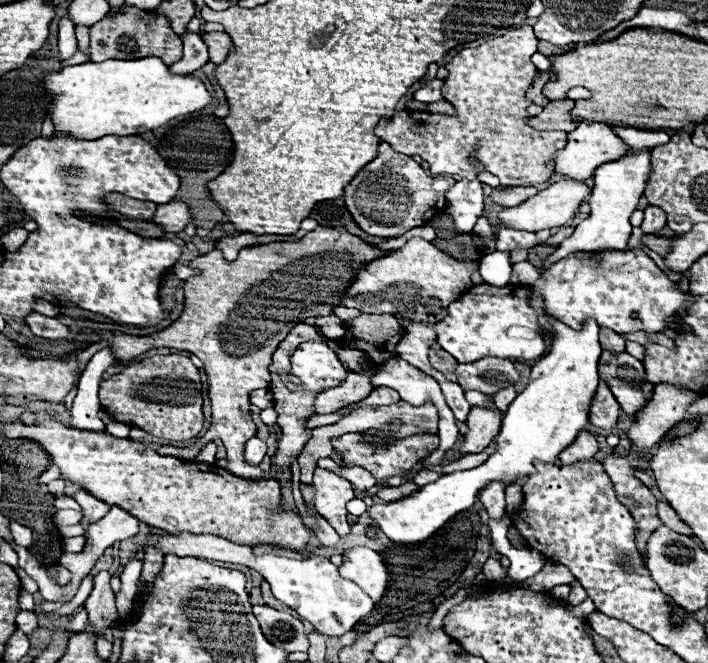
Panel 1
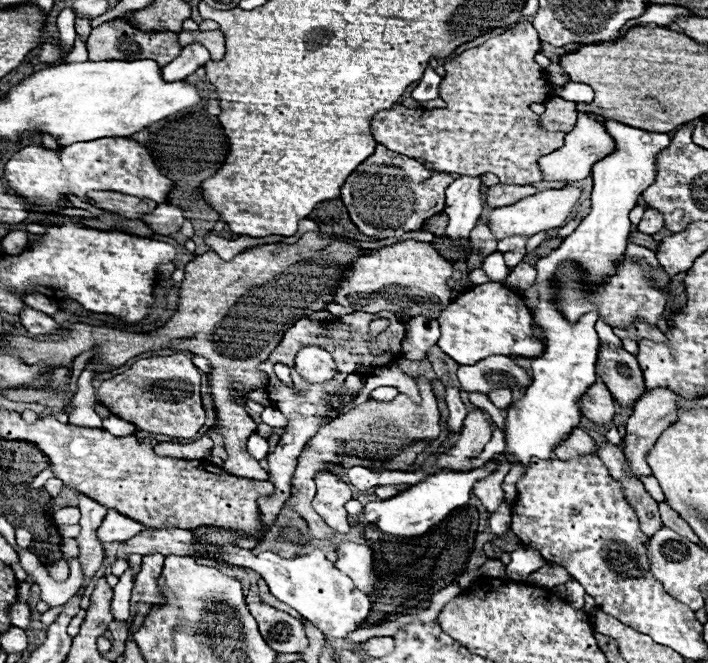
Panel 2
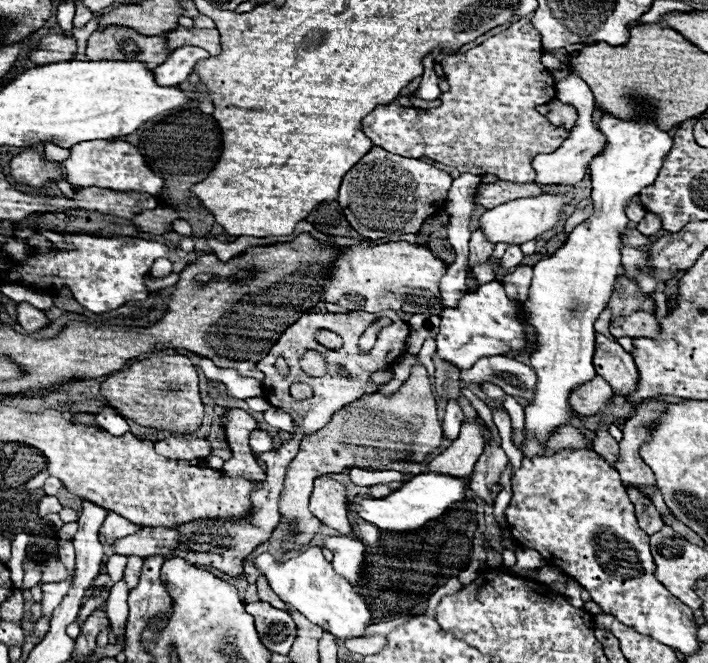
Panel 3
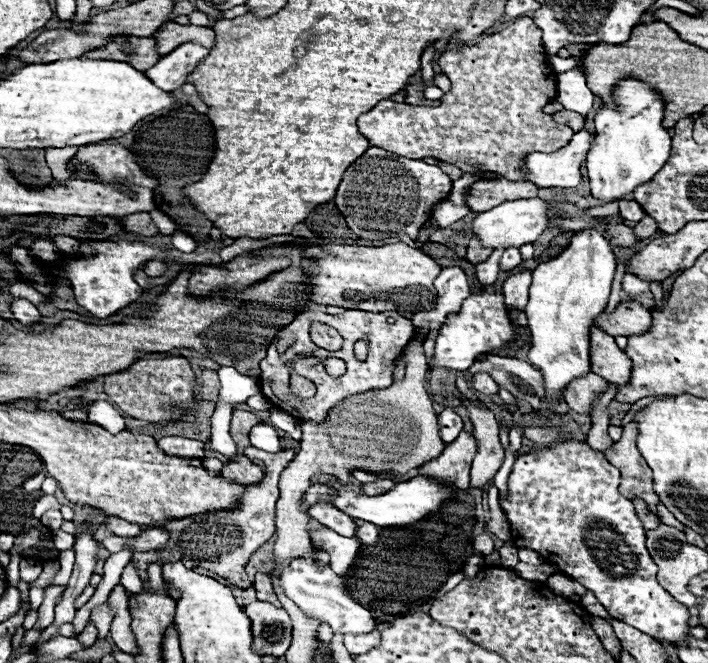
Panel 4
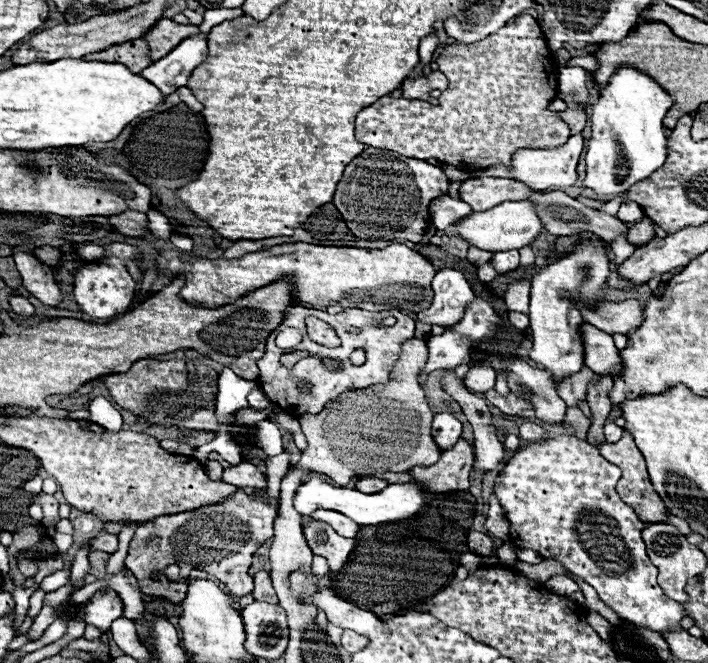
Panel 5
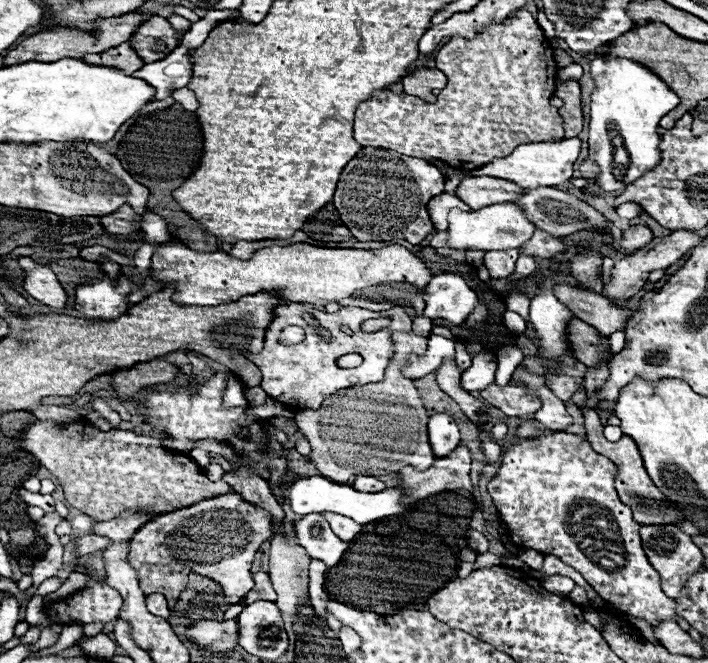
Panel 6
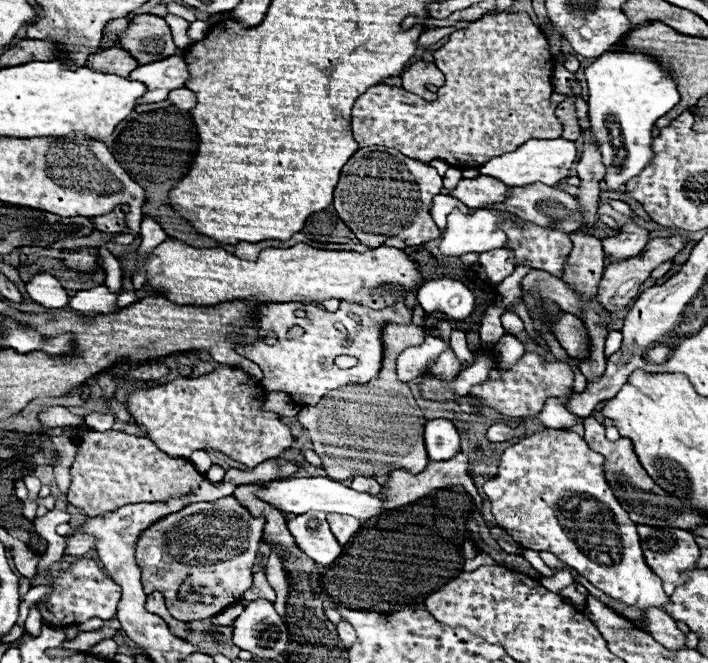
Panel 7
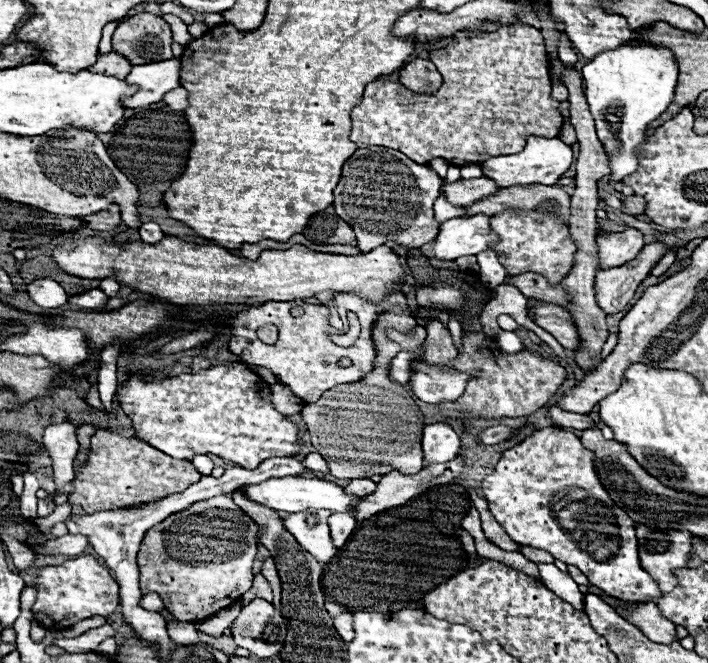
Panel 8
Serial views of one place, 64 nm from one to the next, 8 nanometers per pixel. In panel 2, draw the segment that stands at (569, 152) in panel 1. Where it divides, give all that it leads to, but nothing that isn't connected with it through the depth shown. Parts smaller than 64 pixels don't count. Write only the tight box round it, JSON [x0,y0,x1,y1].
[538,114,614,182]

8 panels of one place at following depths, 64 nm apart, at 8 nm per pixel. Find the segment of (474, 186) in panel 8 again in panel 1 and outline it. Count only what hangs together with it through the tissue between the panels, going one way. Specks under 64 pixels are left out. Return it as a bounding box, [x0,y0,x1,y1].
[490,186,538,206]

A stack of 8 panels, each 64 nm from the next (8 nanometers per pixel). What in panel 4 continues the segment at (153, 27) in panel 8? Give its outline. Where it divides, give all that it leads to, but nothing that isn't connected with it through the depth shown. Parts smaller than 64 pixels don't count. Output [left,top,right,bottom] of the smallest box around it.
[152,20,214,56]

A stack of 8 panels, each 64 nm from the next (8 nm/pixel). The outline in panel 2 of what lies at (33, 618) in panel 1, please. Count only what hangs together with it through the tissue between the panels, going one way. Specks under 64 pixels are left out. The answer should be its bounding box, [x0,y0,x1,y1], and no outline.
[8,598,32,628]

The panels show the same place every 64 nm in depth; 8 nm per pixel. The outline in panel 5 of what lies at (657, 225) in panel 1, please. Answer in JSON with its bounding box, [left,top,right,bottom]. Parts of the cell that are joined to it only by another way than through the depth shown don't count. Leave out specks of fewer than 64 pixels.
[626,218,654,246]

